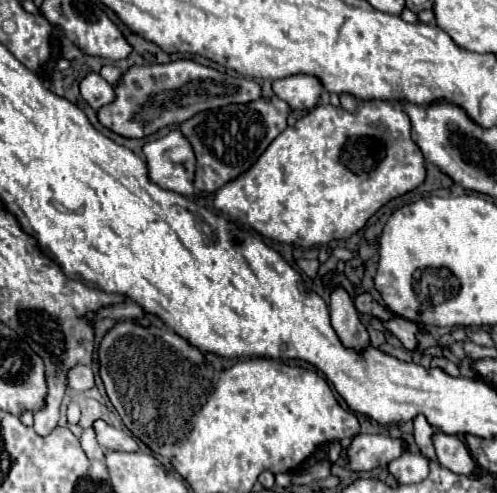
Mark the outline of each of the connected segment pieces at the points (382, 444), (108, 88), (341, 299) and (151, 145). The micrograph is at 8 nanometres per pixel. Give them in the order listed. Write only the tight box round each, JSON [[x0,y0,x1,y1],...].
[[347,434,403,474],[79,72,115,110],[329,286,369,348],[143,130,195,198]]

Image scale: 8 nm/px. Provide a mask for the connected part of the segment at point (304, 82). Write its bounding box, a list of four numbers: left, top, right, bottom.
[273,74,323,110]

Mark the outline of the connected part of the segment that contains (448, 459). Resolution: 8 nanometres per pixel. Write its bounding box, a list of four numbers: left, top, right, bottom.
[433,432,475,476]

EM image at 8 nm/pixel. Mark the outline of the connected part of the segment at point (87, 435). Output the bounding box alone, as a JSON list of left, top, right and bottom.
[81,428,105,460]

